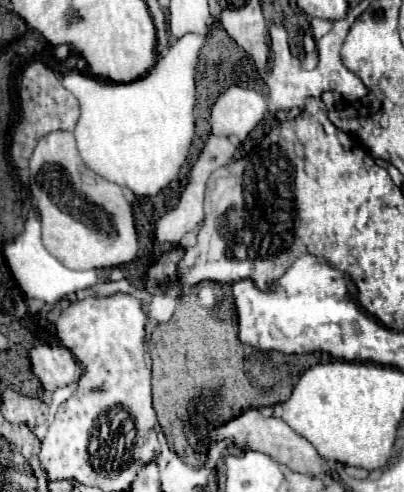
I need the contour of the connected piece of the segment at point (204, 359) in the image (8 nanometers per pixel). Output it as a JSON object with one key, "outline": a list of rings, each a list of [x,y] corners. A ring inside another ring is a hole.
{"outline":[[[213,284],[213,288],[217,302],[211,308],[203,308],[197,302],[197,296],[183,294],[173,318],[159,324],[149,342],[153,360],[153,406],[157,410],[159,424],[169,444],[173,440],[173,444],[187,448],[181,459],[196,470],[207,460],[210,444],[203,440],[211,430],[231,422],[247,408],[271,406],[275,402],[275,396],[261,388],[253,388],[245,376],[245,346],[237,338],[237,312],[231,286]],[[175,418],[181,422],[181,430],[167,432],[167,426],[177,428]],[[183,438],[187,444],[183,444]]]}

